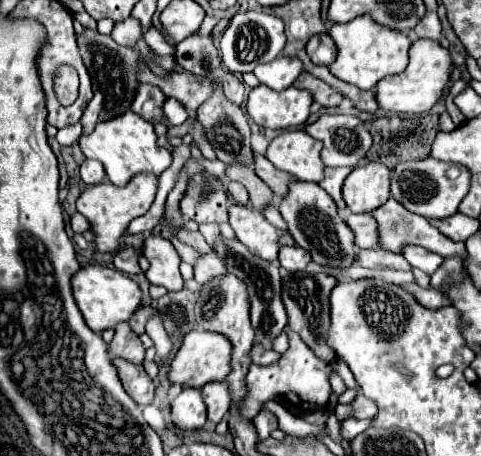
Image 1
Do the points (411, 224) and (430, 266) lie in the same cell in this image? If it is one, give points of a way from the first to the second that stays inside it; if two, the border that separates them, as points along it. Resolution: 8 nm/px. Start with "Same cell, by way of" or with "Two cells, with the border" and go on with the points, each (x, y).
Two cells, with the border (402, 254), (404, 247), (420, 246), (444, 258)

